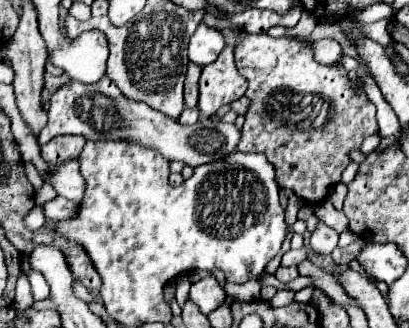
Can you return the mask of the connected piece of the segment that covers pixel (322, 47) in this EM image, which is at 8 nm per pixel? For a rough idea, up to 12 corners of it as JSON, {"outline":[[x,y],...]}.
{"outline":[[317,40],[315,60],[337,64],[341,46],[337,40]]}

